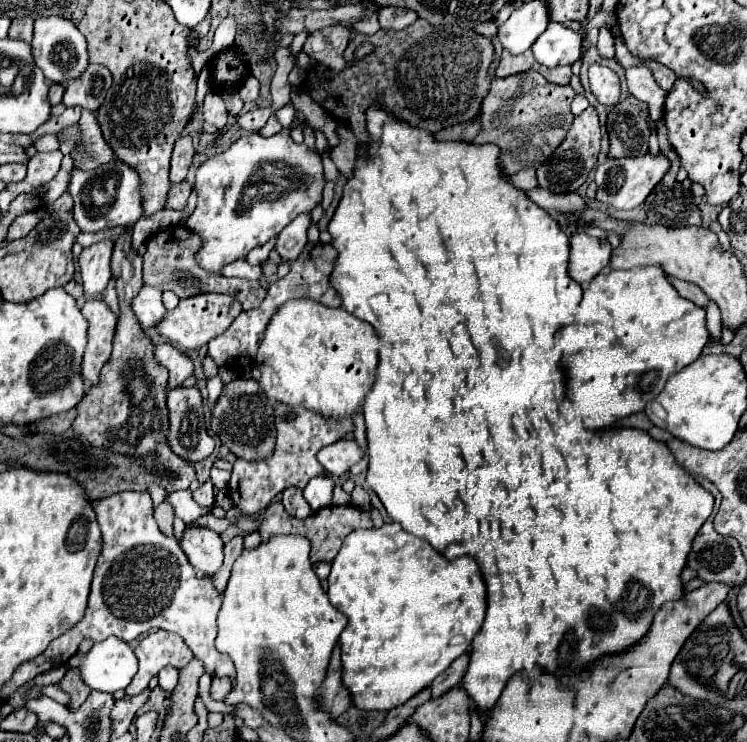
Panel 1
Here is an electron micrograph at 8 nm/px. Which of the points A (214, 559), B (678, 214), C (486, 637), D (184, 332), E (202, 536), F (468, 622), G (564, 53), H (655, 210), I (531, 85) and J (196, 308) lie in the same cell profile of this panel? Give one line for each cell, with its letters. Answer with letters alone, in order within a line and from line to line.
A E
B H
C
D J
F
G
I

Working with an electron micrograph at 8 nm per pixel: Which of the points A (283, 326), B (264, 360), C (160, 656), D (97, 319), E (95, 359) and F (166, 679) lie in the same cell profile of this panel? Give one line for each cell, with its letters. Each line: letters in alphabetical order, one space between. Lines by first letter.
A B
C
D E
F

